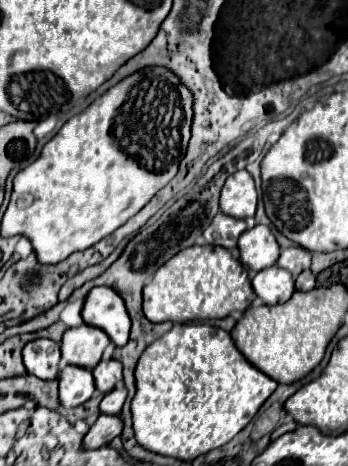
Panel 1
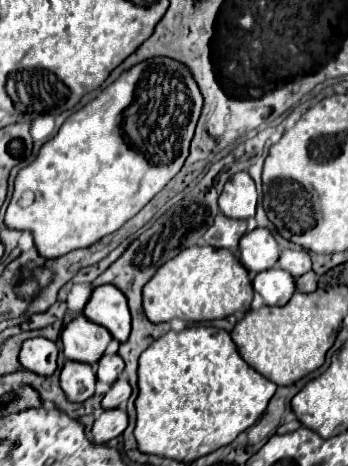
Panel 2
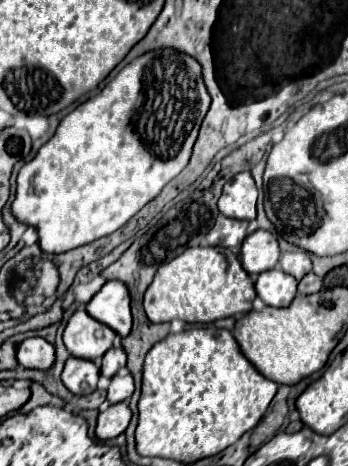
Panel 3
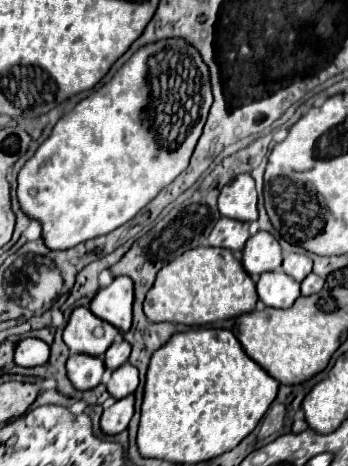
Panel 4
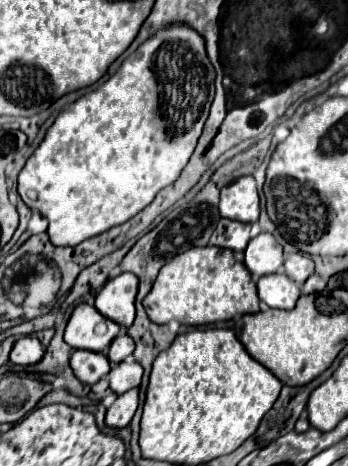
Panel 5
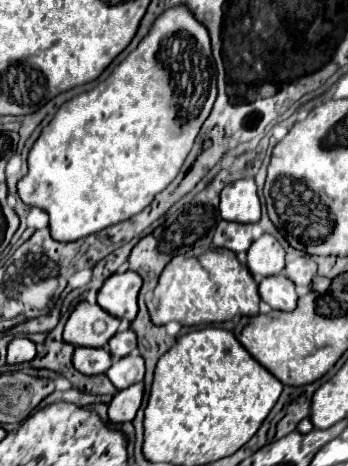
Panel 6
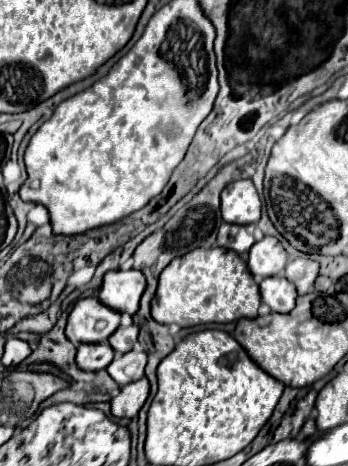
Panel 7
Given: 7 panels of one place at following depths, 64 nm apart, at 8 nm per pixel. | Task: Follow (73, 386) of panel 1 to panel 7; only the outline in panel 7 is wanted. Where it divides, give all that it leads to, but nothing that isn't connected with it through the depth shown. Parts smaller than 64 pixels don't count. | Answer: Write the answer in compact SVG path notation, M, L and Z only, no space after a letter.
M80 344L76 352L76 364L80 370L96 372L108 368L114 360L114 352L108 344Z

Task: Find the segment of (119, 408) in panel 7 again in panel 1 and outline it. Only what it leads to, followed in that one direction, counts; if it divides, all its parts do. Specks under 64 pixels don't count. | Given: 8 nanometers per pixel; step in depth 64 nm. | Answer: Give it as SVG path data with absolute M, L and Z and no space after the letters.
M100 414L98 420L88 430L88 434L84 436L84 448L86 450L96 450L100 446L106 446L120 432L122 432L122 418L120 416Z

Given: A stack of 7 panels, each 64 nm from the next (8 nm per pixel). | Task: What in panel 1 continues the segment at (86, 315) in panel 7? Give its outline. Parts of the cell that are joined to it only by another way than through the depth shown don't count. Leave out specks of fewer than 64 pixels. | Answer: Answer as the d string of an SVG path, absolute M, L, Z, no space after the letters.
M88 324L70 328L60 340L62 360L64 364L92 370L100 362L108 344L108 336L98 328L92 328Z

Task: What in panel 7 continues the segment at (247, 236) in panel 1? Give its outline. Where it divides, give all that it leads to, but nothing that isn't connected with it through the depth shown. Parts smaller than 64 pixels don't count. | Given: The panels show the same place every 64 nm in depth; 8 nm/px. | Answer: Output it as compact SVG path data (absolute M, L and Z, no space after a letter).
M264 236L250 248L248 268L258 284L268 276L282 274L284 266L286 266L286 250L274 236Z

